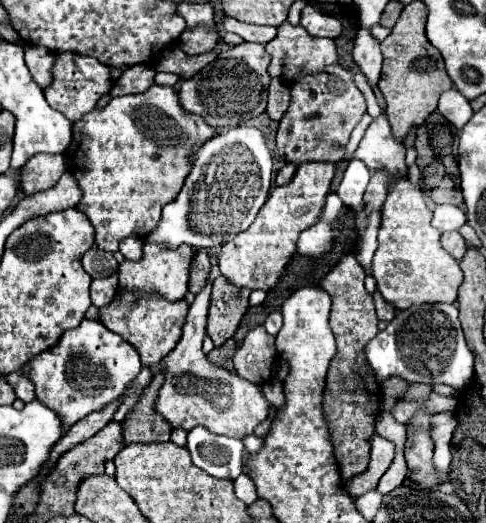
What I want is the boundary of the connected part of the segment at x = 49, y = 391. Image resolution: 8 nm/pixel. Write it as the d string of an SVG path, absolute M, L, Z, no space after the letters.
M85 318L77 328L65 332L59 344L27 360L19 372L33 382L37 400L57 412L63 430L69 430L91 412L99 412L117 400L139 370L139 354L129 342L107 330L101 322Z

